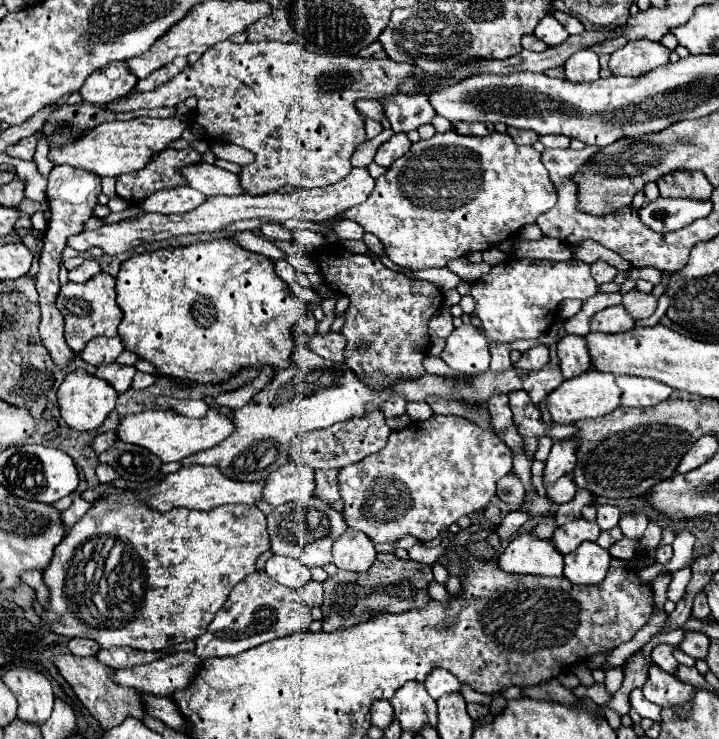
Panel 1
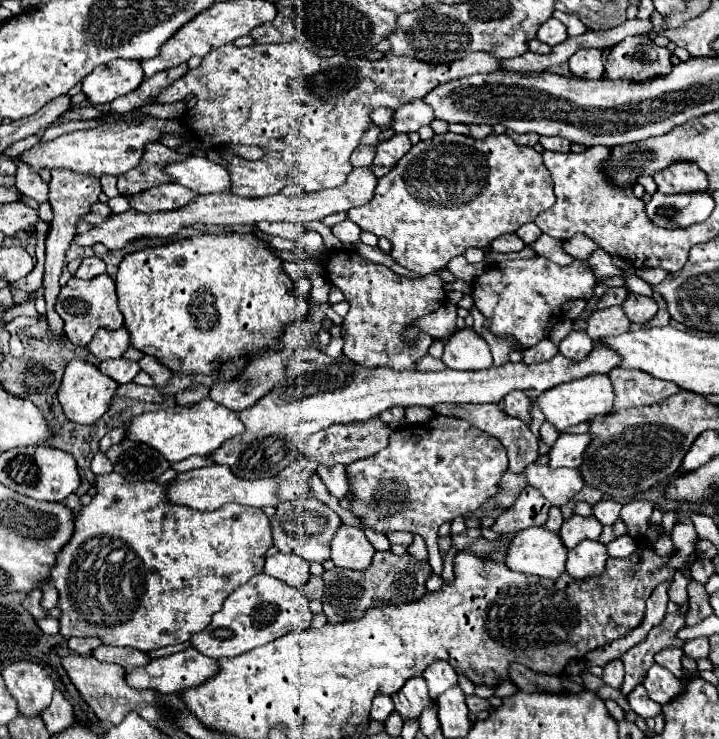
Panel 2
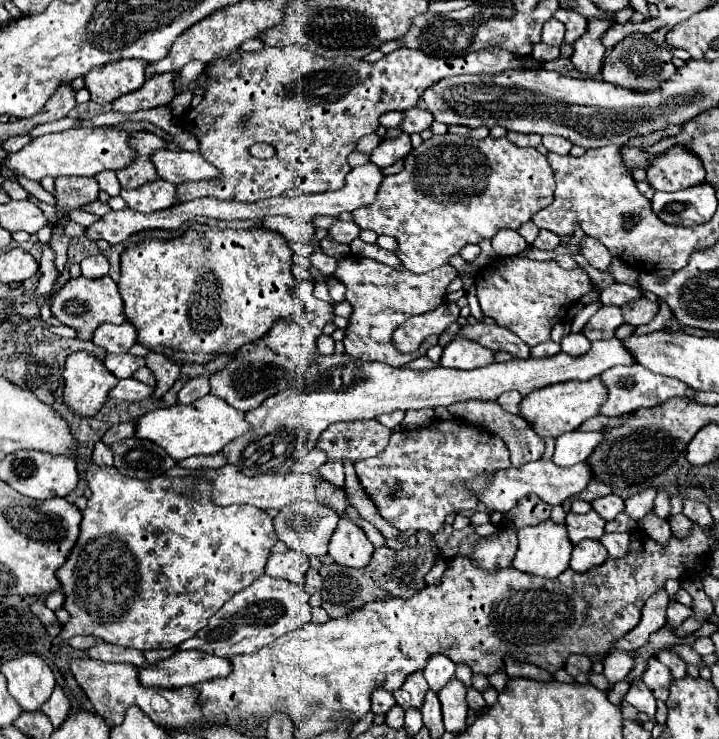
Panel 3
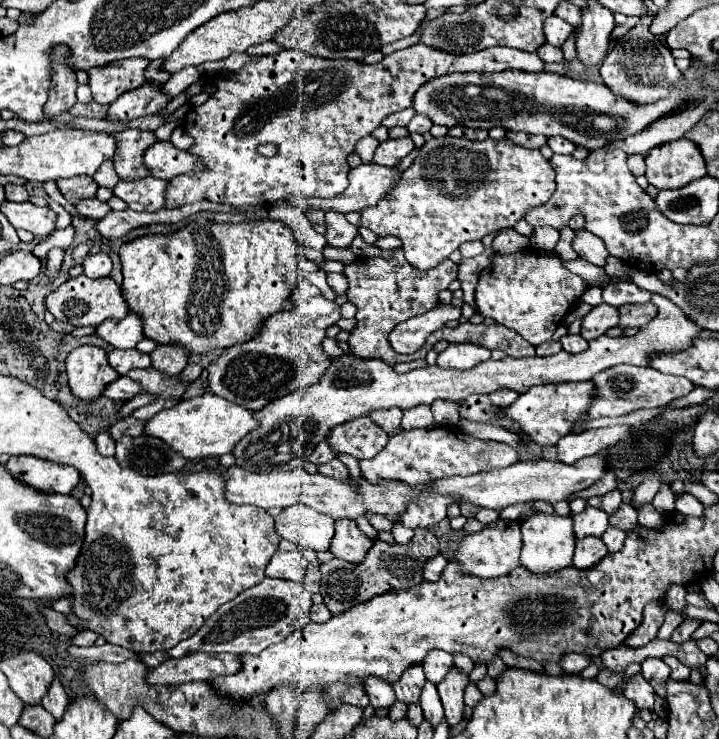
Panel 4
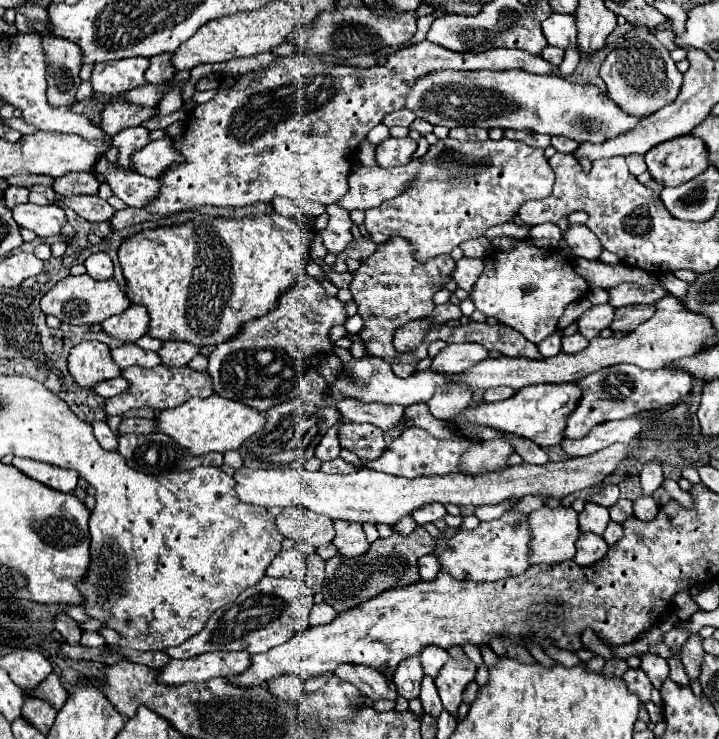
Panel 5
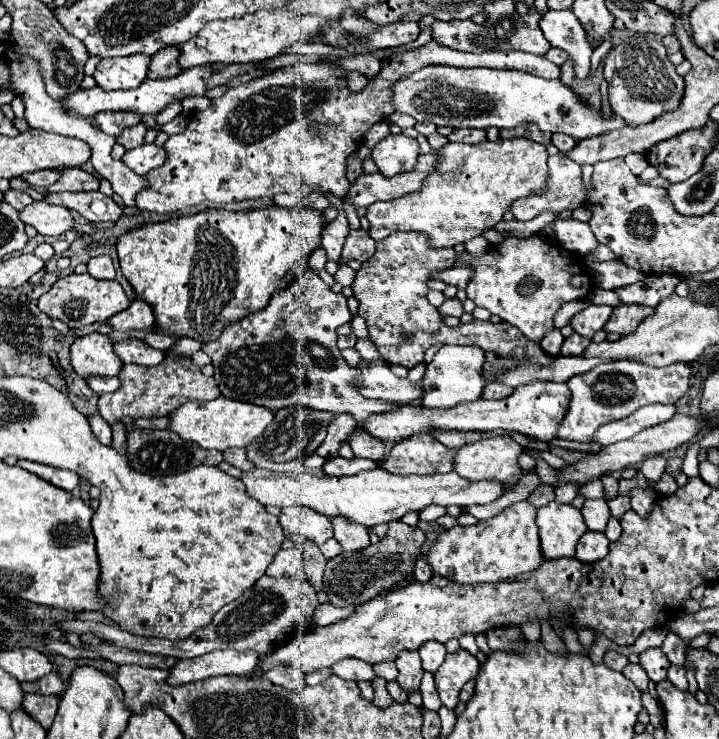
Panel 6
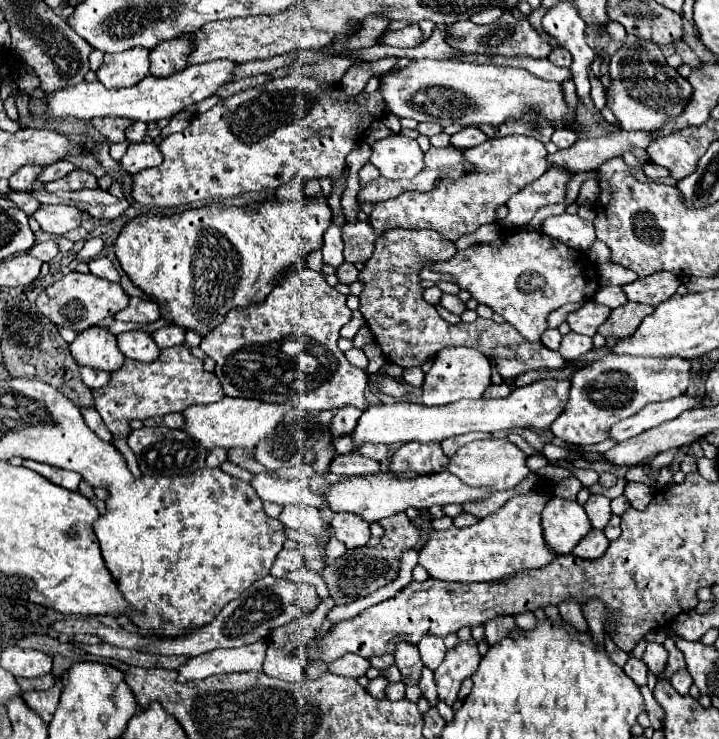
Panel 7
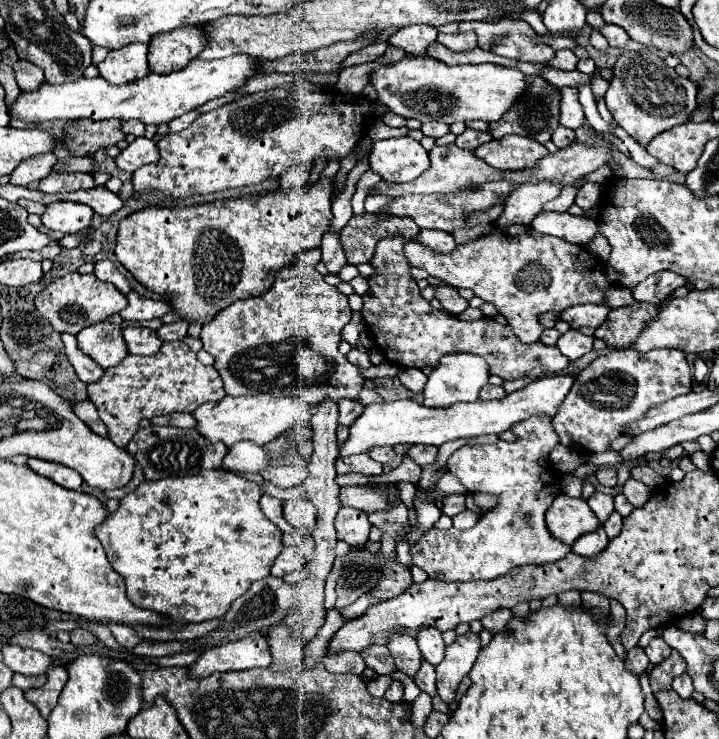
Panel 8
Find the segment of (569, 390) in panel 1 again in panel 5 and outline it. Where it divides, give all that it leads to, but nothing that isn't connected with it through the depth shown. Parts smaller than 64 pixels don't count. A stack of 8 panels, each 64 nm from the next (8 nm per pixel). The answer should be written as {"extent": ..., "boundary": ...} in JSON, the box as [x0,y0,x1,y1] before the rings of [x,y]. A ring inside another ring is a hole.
{"extent":[454,384,580,446],"boundary":[[[534,384],[528,388],[520,388],[512,398],[500,402],[478,402],[476,406],[464,408],[460,416],[456,416],[454,424],[470,422],[478,426],[488,426],[494,430],[506,430],[518,436],[524,436],[538,446],[554,446],[564,438],[564,428],[570,412],[576,408],[580,392],[574,384]]]}

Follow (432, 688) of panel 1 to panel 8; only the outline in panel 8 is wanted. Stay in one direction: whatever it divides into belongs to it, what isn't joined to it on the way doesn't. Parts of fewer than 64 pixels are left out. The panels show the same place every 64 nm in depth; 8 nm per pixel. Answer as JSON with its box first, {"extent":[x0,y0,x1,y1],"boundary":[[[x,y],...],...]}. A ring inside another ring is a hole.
{"extent":[416,628,446,666],"boundary":[[[424,628],[424,632],[418,632],[416,640],[424,660],[428,660],[434,666],[442,662],[444,646],[446,646],[442,640],[442,632],[436,632],[436,628]]]}

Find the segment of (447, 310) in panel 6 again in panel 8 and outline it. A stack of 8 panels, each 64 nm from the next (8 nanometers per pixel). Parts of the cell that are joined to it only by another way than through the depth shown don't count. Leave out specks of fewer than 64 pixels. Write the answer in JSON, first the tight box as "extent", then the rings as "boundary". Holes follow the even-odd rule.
{"extent":[434,284,468,314],"boundary":[[[442,284],[442,286],[434,286],[436,290],[436,298],[440,300],[442,308],[452,312],[452,314],[460,314],[468,308],[468,300],[464,300],[460,294],[458,294],[458,288],[450,286],[450,284]]]}

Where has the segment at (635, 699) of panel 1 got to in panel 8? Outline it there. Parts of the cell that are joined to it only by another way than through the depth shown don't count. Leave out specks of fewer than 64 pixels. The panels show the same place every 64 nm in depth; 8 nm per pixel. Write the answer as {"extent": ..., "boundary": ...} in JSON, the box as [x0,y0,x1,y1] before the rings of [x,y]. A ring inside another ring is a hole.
{"extent":[626,646,650,674],"boundary":[[[634,646],[632,650],[628,650],[626,660],[628,660],[628,670],[632,670],[634,674],[642,674],[650,666],[650,660],[640,646]]]}

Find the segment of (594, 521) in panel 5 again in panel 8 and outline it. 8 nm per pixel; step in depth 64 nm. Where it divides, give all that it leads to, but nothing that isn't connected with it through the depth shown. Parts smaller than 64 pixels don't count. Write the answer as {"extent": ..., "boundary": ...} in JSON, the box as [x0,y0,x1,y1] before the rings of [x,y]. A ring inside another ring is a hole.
{"extent":[588,490,614,522],"boundary":[[[596,490],[588,498],[588,506],[594,510],[594,514],[600,518],[600,522],[604,522],[614,512],[614,498],[610,494],[604,494],[604,492]]]}

